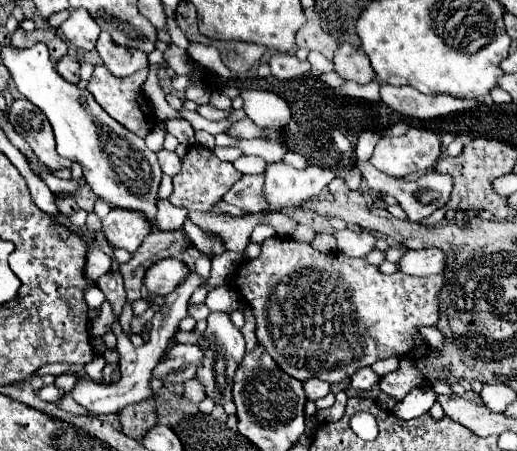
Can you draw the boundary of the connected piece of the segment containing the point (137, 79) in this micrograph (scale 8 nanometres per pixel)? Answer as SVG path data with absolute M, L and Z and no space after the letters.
M97 65L95 67L95 73L91 75L89 79L89 85L87 85L87 91L95 97L95 101L115 119L119 121L123 127L127 127L129 131L133 131L135 135L139 135L141 139L145 139L149 135L149 131L155 127L155 115L149 107L149 103L145 101L145 95L141 91L141 85L145 83L147 79L147 73L149 69L141 69L133 75L129 75L127 79L119 79L115 77L105 65Z

